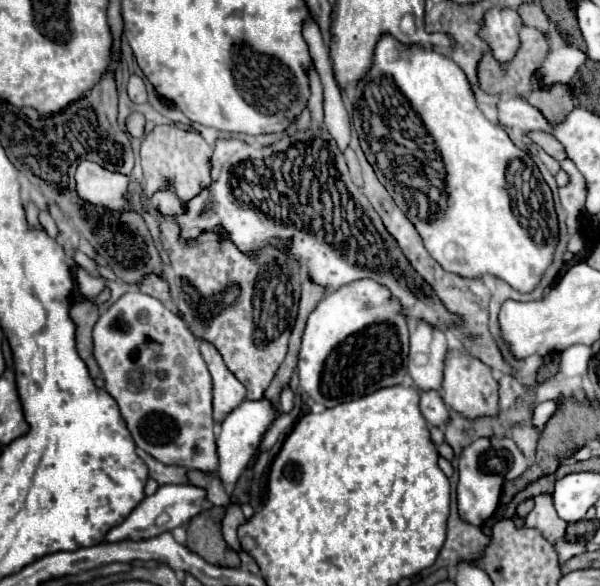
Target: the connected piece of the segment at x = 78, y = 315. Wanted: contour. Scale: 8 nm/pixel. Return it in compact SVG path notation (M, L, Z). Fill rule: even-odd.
M80 301L70 307L70 319L76 325L78 355L84 359L94 379L100 375L100 367L96 365L96 359L92 357L92 329L94 329L94 323L98 321L98 315L100 315L98 307L92 305L90 301Z

